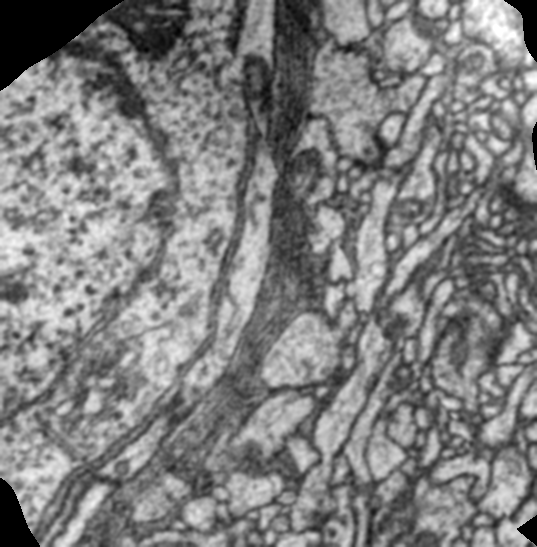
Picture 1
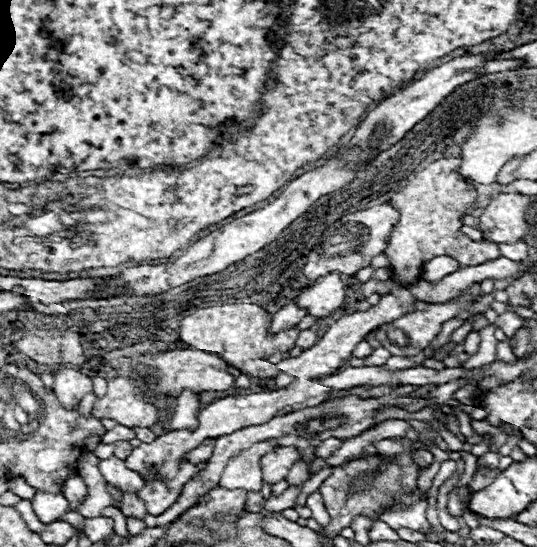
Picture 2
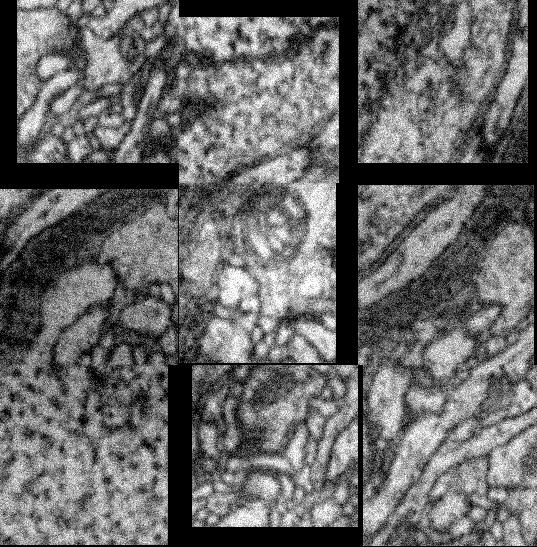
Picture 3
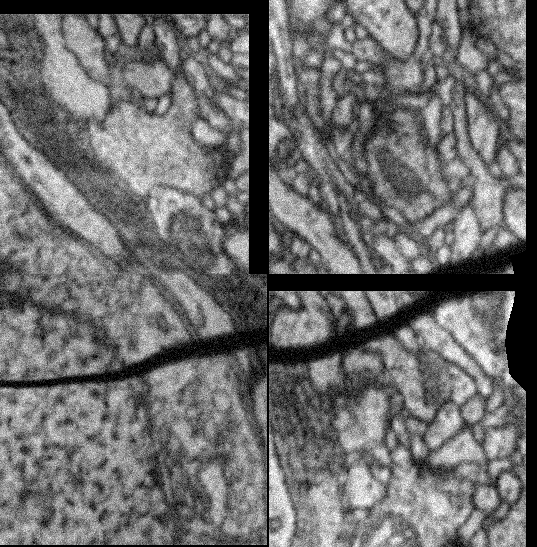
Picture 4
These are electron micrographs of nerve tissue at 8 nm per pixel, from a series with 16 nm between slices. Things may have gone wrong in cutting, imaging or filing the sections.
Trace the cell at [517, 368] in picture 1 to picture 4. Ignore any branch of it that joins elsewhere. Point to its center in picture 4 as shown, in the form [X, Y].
[448, 149]

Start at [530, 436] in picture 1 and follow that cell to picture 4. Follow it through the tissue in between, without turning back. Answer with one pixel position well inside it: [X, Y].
[504, 157]

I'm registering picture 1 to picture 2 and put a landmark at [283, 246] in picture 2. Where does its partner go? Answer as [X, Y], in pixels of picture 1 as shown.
[281, 251]

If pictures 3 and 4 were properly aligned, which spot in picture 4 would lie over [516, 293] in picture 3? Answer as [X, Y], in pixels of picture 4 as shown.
[311, 323]

